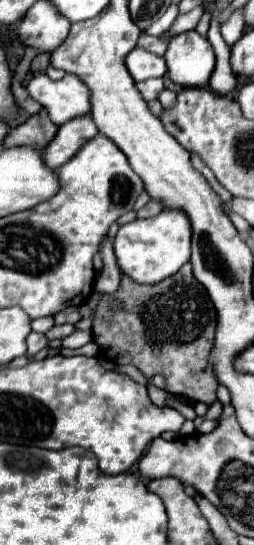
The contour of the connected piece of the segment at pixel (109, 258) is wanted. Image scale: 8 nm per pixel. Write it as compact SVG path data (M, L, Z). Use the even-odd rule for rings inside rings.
M109 238L103 240L101 244L101 252L103 256L103 272L97 276L95 280L95 292L107 292L107 294L113 294L119 286L119 280L121 280L121 270L115 262L115 254L113 254L113 244Z

